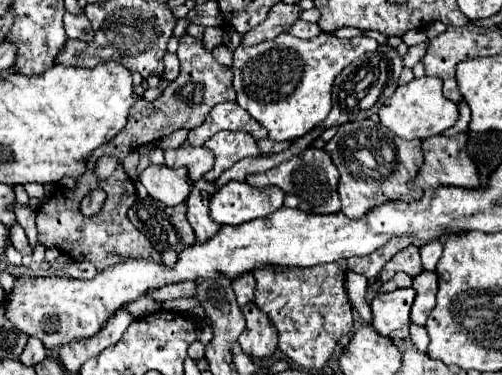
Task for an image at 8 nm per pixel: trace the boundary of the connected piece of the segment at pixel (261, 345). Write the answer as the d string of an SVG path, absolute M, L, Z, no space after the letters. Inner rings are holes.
M254 302L244 306L242 312L246 318L246 328L238 338L242 350L252 358L272 356L278 344L278 334L276 328L272 328L268 316L262 310L258 310Z

